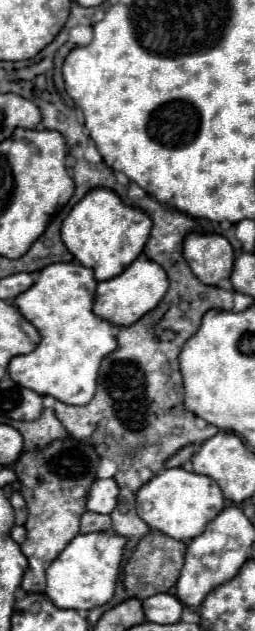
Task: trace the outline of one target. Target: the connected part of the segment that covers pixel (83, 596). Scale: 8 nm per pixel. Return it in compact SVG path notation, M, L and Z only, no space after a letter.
M93 532L93 534L77 534L67 548L55 558L55 562L47 568L47 590L45 594L59 608L71 610L91 610L95 606L103 606L111 600L115 592L115 582L119 576L119 564L123 556L125 538L109 532Z

